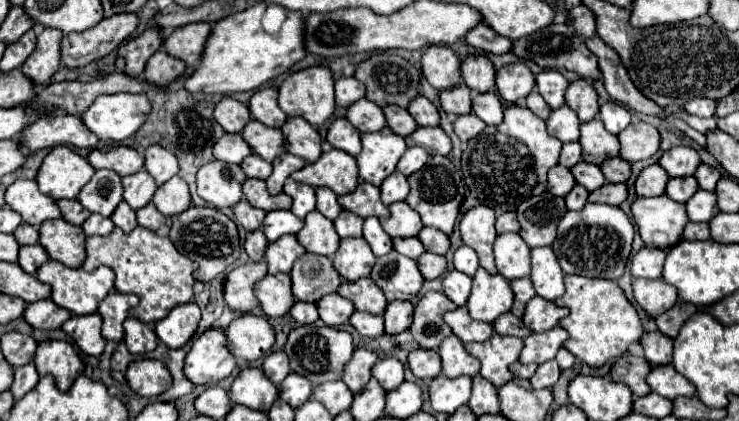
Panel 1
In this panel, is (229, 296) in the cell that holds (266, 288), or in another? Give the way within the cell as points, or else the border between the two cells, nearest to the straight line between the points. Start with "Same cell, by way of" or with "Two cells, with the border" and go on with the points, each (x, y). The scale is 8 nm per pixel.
Two cells, with the border (259, 307), (260, 301), (256, 298), (254, 286), (256, 282), (259, 282), (268, 274)

